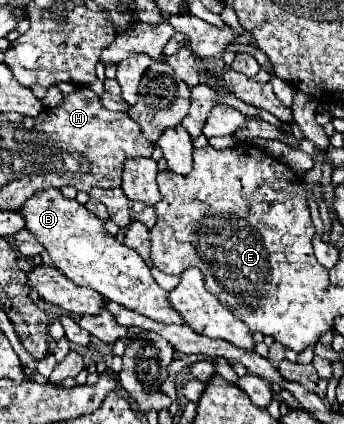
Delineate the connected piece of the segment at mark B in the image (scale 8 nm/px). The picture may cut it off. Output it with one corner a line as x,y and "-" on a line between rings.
49,188
31,196
31,200
25,200
19,214
25,218
25,228
49,252
55,268
59,268
69,280
79,286
91,286
111,302
135,310
151,320
183,324
179,312
167,304
167,292
153,280
149,266
141,256
133,248
117,242
115,236
107,234
103,220
91,214
77,200
65,198
57,188

